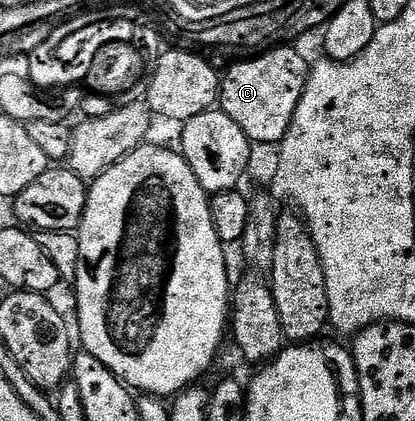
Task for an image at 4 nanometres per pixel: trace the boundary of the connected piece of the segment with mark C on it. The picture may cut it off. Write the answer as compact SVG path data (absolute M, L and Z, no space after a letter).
M281 45L272 48L268 52L263 52L256 56L258 58L245 59L233 62L233 66L223 74L220 85L219 108L224 111L228 117L244 133L248 139L257 146L260 145L278 145L284 139L285 133L288 132L289 123L293 119L294 109L297 108L298 101L305 91L306 81L308 80L308 72L310 70L309 60L293 46Z

